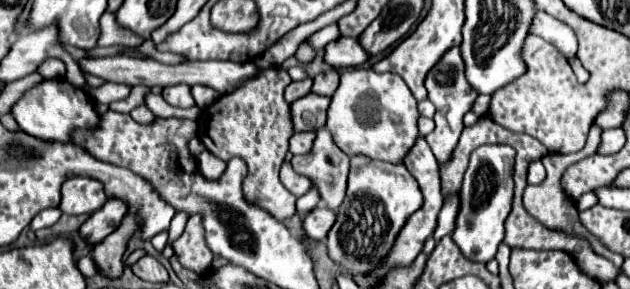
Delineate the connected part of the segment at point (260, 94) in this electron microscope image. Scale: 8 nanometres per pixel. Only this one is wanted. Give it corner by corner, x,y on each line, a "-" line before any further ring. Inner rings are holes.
268,68
268,70
264,70
264,74
258,74
256,78
248,80
238,90
220,96
212,106
202,110
200,118
198,118
198,122
202,124
202,132
210,138
210,140
202,140
202,142
214,156
218,156
224,162
228,162
232,156
240,156
240,158
246,160
248,176
244,178
244,196
250,202
256,202
258,206
268,210
272,216
276,216
276,220
286,220
286,218
296,214
296,206
294,206
296,196
290,194
278,178
280,166
282,166
282,162
286,158
286,152
288,152
288,140
292,136
292,122
290,122
290,114
288,114
288,102
284,100
284,88
288,84
290,84
290,76
288,76
286,70

